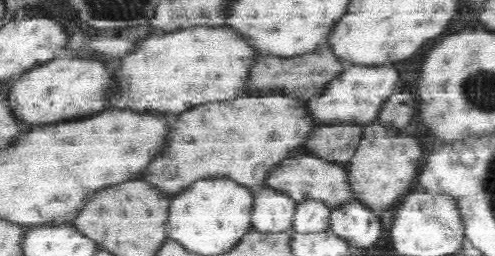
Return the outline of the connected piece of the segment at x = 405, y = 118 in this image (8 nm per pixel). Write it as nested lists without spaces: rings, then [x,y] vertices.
[[[393,93],[385,105],[379,111],[379,119],[376,123],[387,128],[387,130],[399,131],[407,127],[413,121],[413,97],[409,93]]]

